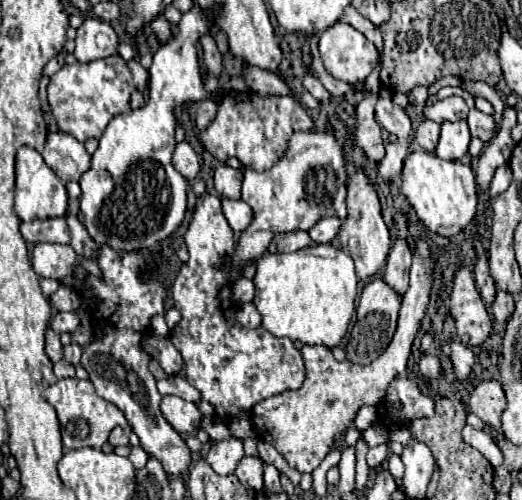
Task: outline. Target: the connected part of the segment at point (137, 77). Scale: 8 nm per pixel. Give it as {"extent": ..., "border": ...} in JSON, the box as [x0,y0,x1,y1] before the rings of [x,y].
{"extent":[128,60,148,92],"border":[[[130,60],[130,62],[128,62],[128,68],[130,68],[130,72],[132,72],[132,82],[134,82],[134,86],[136,86],[140,92],[144,92],[146,86],[148,86],[148,70],[144,70],[144,68],[138,64],[138,60]]]}

